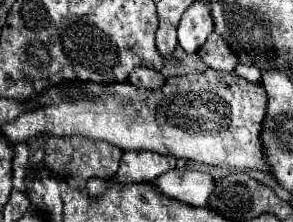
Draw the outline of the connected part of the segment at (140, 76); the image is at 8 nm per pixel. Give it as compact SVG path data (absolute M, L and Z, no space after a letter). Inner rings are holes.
M135 68L129 76L129 82L143 90L159 90L159 88L163 88L165 78L151 68Z

